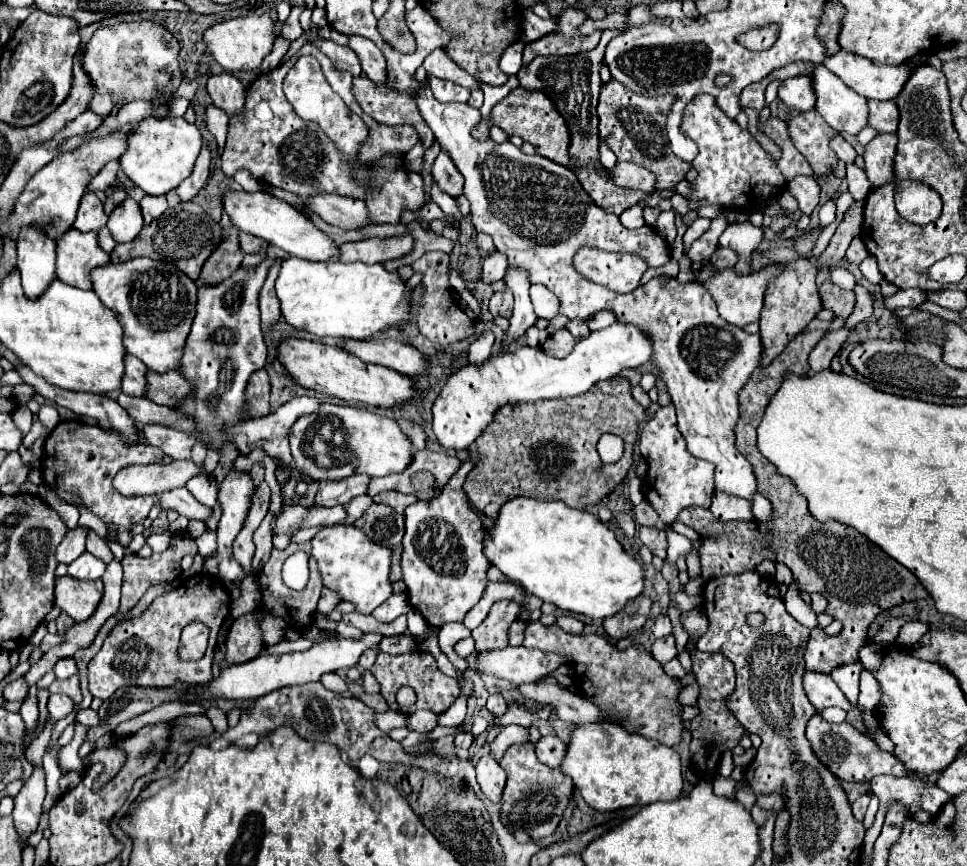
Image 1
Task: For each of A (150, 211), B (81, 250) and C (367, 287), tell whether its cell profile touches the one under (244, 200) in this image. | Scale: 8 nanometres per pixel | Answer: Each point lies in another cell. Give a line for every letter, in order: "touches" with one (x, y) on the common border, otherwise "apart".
A: apart
B: apart
C: touches (313, 261)

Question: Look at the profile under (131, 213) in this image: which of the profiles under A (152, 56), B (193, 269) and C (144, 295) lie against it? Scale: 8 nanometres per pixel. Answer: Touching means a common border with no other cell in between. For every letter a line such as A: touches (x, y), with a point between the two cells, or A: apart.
A: apart
B: touches (132, 239)
C: apart

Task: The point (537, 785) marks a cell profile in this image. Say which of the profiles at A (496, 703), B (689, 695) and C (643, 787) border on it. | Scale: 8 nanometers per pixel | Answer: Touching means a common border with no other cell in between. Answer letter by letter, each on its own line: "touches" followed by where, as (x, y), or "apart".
A: apart
B: apart
C: touches (567, 775)

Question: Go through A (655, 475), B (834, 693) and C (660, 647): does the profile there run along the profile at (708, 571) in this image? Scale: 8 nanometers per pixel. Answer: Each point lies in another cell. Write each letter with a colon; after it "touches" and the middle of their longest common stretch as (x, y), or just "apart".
A: touches (691, 506)
B: touches (818, 672)
C: apart

